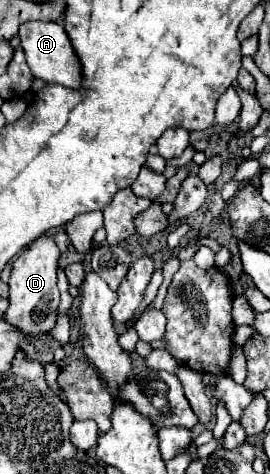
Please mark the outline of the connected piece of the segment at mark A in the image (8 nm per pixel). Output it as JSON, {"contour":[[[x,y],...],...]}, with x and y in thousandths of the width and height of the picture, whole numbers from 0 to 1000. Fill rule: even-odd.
{"contour":[[[107,44],[70,57],[70,82],[78,99],[100,120],[100,137],[122,154],[122,162],[159,167],[167,175],[211,175],[233,184],[293,188],[300,184],[300,154],[293,154],[293,133],[278,124],[263,86],[248,82],[248,70],[233,65],[233,53],[211,44]]]}

